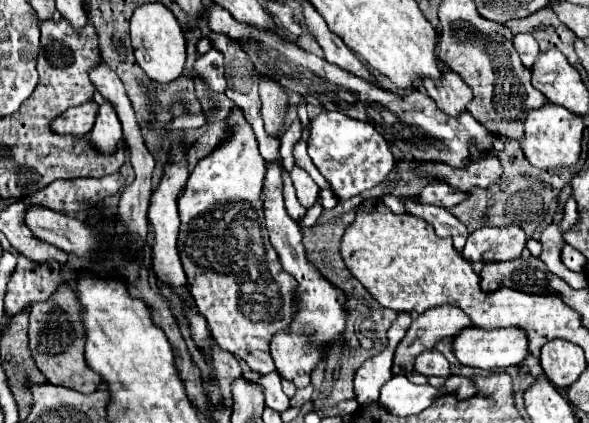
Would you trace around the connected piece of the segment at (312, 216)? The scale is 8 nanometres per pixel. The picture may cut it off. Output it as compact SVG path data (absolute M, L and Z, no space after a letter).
M317 198L314 206L312 206L312 208L308 209L304 218L302 218L299 221L300 226L312 227L316 223L316 221L319 218L319 216L321 215L322 211L323 211L322 206L321 206L320 202L318 202L318 198Z

